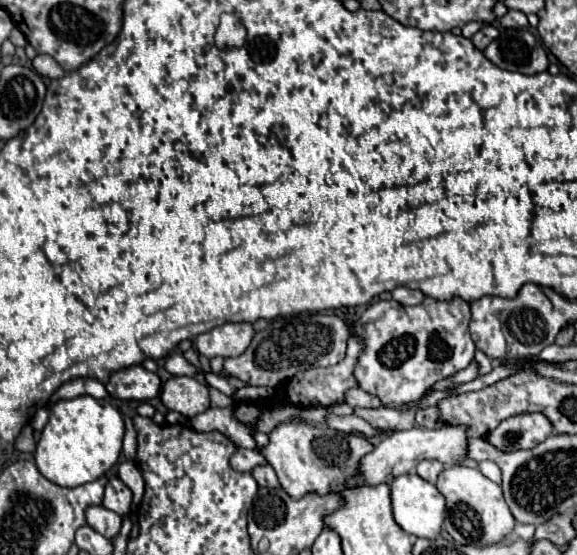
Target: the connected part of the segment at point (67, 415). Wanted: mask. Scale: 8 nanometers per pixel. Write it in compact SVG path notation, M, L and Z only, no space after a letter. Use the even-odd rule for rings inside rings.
M77 396L73 400L59 400L51 404L51 418L41 432L35 450L35 464L39 472L59 486L79 486L105 476L121 454L123 418L111 404L93 396Z

